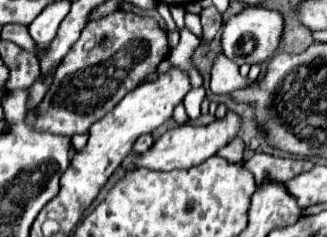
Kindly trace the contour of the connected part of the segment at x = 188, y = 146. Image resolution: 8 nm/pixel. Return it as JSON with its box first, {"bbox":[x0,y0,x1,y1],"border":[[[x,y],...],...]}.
{"bbox":[134,113,240,171],"border":[[[228,113],[224,119],[214,121],[206,127],[188,127],[188,125],[180,125],[174,129],[168,129],[160,139],[154,141],[154,145],[140,153],[134,159],[134,167],[144,167],[150,171],[172,171],[172,169],[190,169],[192,165],[200,165],[204,163],[208,157],[216,155],[216,151],[220,147],[224,147],[230,139],[234,139],[236,131],[240,129],[240,117],[236,113]]]}

